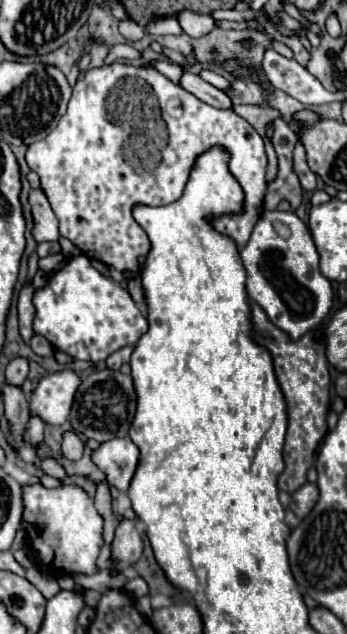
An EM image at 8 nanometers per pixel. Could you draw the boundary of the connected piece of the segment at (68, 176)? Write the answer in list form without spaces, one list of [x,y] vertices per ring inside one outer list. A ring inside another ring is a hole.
[[[114,62],[110,66],[90,68],[74,84],[74,94],[68,102],[66,114],[60,118],[56,128],[44,138],[28,146],[26,162],[40,176],[40,186],[60,222],[60,234],[76,244],[82,254],[92,260],[100,260],[116,270],[140,270],[142,256],[148,254],[150,242],[144,230],[132,218],[134,204],[162,206],[178,200],[186,186],[188,174],[198,154],[206,152],[210,146],[224,146],[230,152],[230,172],[242,184],[246,194],[246,210],[240,216],[222,216],[214,220],[218,232],[236,240],[242,248],[252,228],[258,222],[262,212],[262,200],[266,192],[266,152],[264,140],[260,134],[234,110],[212,108],[206,102],[200,102],[196,96],[182,90],[178,84],[162,76],[152,68],[136,68],[130,64]],[[178,98],[182,106],[180,116],[172,116],[168,110],[170,100]]]

